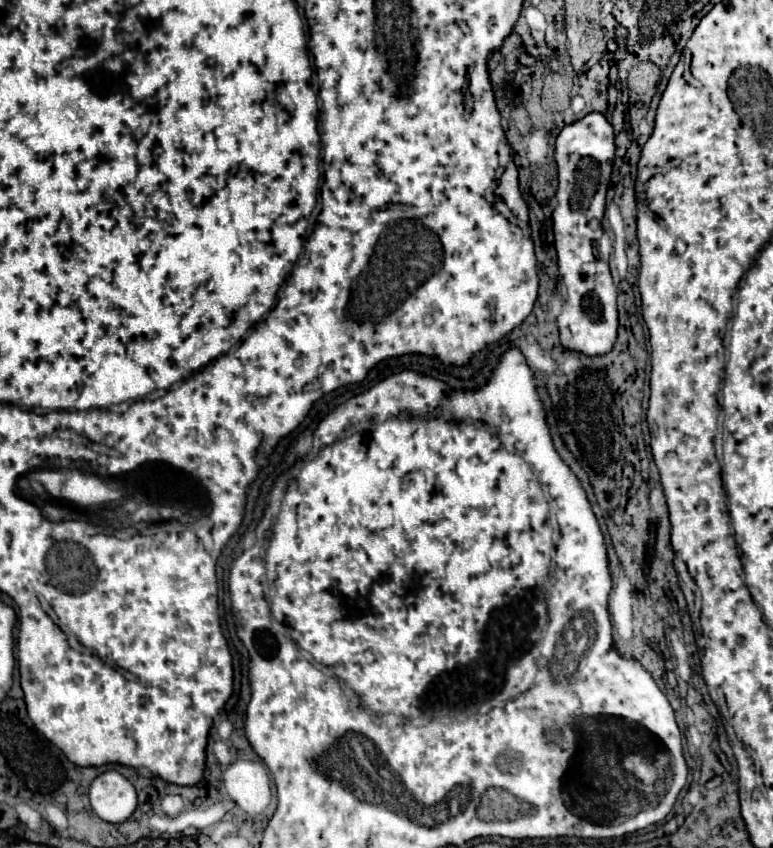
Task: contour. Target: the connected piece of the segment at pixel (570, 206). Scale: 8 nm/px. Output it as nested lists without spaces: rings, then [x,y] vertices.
[[[598,112],[584,116],[582,120],[566,126],[556,138],[556,164],[558,164],[558,190],[556,208],[552,212],[554,224],[554,246],[558,254],[558,298],[562,300],[562,312],[558,316],[560,342],[572,352],[586,356],[604,356],[612,350],[618,336],[618,308],[616,308],[616,286],[610,276],[610,268],[600,260],[596,252],[596,242],[602,238],[602,216],[604,200],[610,184],[610,172],[614,162],[614,128]]]

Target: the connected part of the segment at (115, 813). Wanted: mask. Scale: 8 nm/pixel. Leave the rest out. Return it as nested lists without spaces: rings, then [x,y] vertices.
[[[108,770],[90,784],[90,806],[104,822],[126,822],[136,810],[136,790],[120,772]]]

